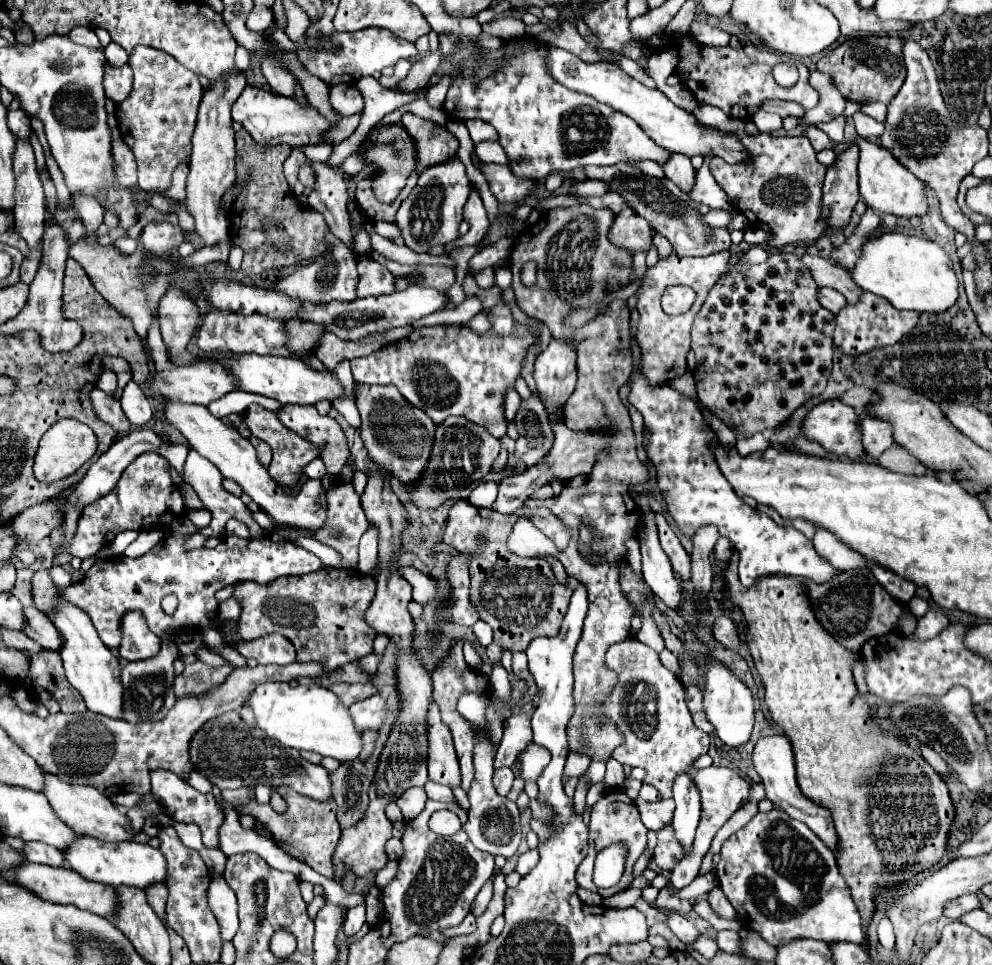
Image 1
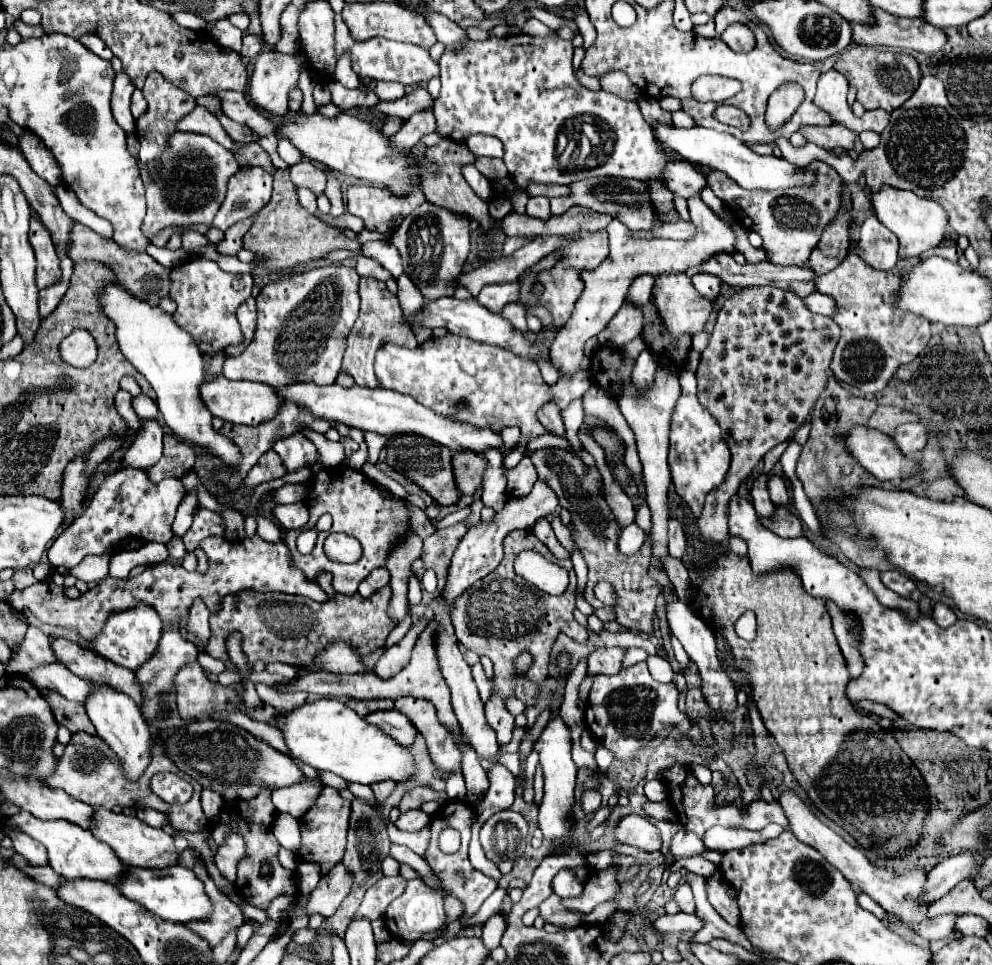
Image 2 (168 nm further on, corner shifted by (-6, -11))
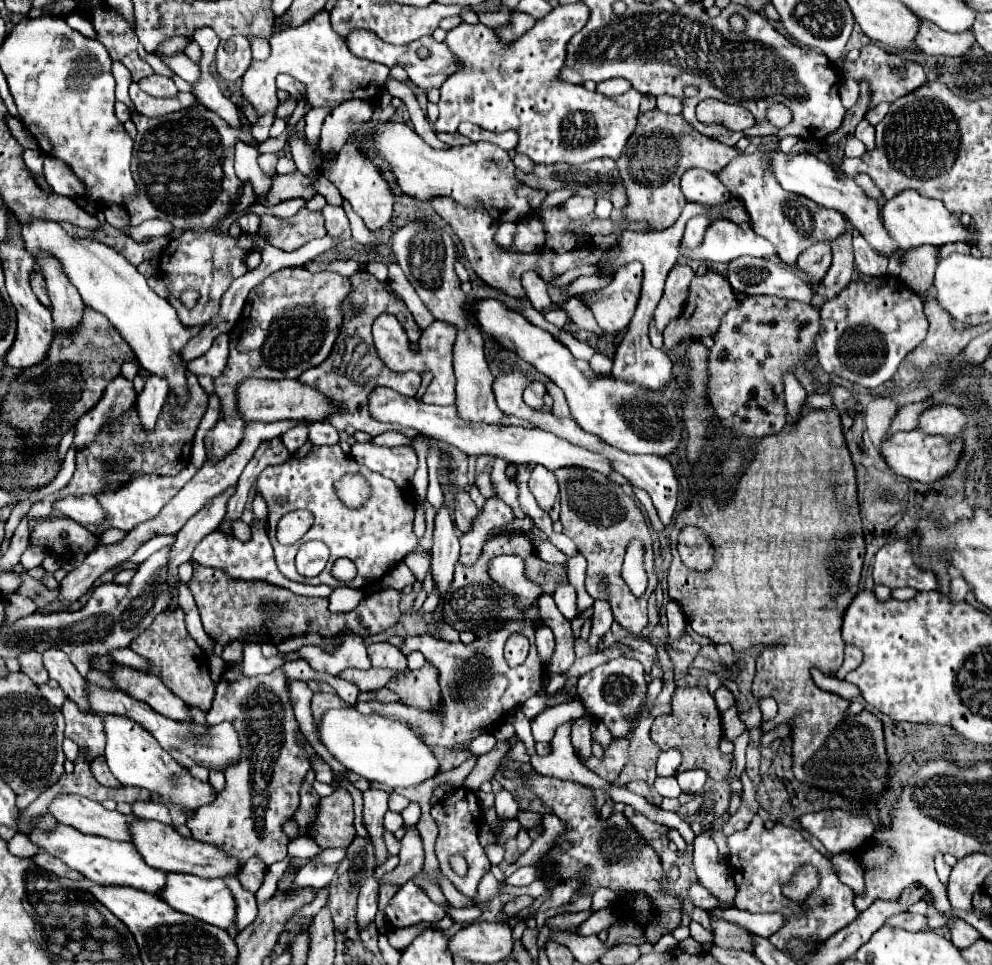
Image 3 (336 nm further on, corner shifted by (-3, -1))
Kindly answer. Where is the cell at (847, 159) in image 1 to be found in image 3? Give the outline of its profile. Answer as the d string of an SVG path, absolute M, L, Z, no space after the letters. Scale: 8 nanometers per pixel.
M817 241L807 251L801 253L797 259L797 265L811 277L809 283L821 281L831 267L831 243L829 241Z

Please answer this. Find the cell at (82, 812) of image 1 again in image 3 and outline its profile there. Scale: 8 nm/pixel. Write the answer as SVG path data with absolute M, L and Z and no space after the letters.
M135 817L135 821L129 827L129 835L131 835L131 843L135 845L139 855L145 859L145 863L159 871L195 873L195 875L207 877L207 879L221 879L225 875L239 873L239 869L241 869L241 865L233 857L227 857L223 851L215 849L213 845L207 845L207 843L201 843L195 839L187 839L187 837L179 835L171 825L163 825L153 819Z

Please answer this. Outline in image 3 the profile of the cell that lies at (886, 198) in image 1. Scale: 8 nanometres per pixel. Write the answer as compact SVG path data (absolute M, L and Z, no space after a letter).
M905 189L905 191L897 193L893 199L887 199L885 205L881 207L881 219L883 219L883 225L889 233L889 237L893 241L897 241L897 245L899 245L899 251L893 257L889 257L889 275L895 275L895 277L899 277L899 271L901 271L899 257L905 255L911 247L919 247L925 243L937 245L937 247L947 245L947 243L975 243L973 233L969 233L961 225L957 215L949 213L941 201L919 195L915 189Z

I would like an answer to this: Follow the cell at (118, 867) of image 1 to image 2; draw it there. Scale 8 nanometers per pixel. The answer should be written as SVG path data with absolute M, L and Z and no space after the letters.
M174 865L168 869L140 869L130 867L126 879L118 883L118 889L132 901L138 901L148 911L160 915L162 919L176 921L176 923L190 923L190 921L202 921L212 915L212 903L204 891L202 879L198 875L182 865Z

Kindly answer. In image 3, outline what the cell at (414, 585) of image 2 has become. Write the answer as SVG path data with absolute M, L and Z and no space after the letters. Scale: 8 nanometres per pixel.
M399 563L395 569L389 571L387 577L383 577L381 587L387 585L387 587L393 587L393 589L401 591L405 585L413 585L413 581L415 581L415 575L409 571L409 567L405 563Z

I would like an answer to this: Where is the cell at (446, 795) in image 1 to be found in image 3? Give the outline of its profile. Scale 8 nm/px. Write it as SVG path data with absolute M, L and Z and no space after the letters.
M409 803L409 807L403 809L401 815L405 819L405 825L415 825L421 819L421 807L419 807L419 803Z

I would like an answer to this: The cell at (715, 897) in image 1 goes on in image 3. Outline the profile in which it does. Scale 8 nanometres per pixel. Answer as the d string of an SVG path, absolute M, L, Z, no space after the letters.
M707 833L697 835L693 849L693 867L699 883L709 889L717 901L731 905L735 899L735 881L731 881L731 867L719 861L719 851Z

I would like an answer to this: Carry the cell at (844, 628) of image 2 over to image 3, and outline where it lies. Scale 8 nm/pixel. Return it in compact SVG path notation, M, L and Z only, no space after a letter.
M845 645L845 663L839 667L839 671L835 673L835 677L837 677L837 679L845 679L845 675L847 675L849 671L857 669L857 667L861 665L861 661L863 661L861 649L857 649L857 647L853 647L853 645Z

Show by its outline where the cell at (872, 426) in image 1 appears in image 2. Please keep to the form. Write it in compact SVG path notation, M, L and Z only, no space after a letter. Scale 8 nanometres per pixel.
M904 423L898 427L896 435L894 435L894 441L898 443L900 451L904 455L914 455L916 451L922 451L928 443L928 435L930 435L930 429L922 423Z

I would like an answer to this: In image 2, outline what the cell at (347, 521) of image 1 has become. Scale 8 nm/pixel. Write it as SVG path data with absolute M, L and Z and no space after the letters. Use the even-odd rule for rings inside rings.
M346 465L324 467L308 485L306 505L308 505L308 513L310 513L310 521L306 523L306 527L284 531L284 537L282 537L282 541L290 549L290 565L302 569L304 577L310 581L318 581L320 573L330 573L334 577L332 587L340 595L354 595L358 591L360 581L364 581L374 569L384 567L388 553L400 543L400 539L404 539L412 531L412 523L410 523L412 505L402 497L382 495L382 491L378 489L378 485L372 479L368 479L362 471L346 467ZM324 513L332 515L332 519L334 519L332 527L328 531L318 533L316 547L312 549L310 555L302 555L296 549L296 537L302 531L316 529L316 521ZM330 533L346 533L350 537L356 537L362 545L362 557L356 563L338 563L338 561L330 560L323 549L324 539Z

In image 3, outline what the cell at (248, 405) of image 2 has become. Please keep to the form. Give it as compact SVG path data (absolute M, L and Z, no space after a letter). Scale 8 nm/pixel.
M243 379L237 389L237 411L243 421L281 421L281 419L307 419L307 421L325 421L335 407L313 387L301 385L297 379Z

